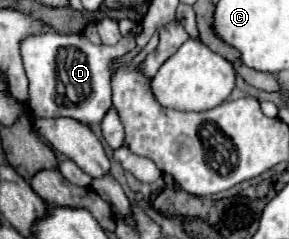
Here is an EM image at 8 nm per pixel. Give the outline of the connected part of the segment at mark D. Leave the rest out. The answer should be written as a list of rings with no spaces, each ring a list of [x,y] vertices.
[[[46,33],[28,37],[22,41],[20,53],[24,69],[30,81],[28,105],[36,117],[72,117],[88,127],[100,125],[110,101],[110,61],[112,57],[122,57],[136,47],[136,35],[130,33],[120,39],[116,47],[90,43],[84,35],[60,35]]]

